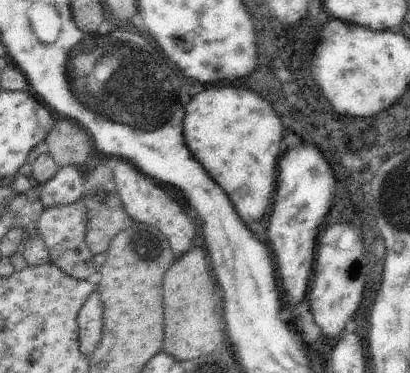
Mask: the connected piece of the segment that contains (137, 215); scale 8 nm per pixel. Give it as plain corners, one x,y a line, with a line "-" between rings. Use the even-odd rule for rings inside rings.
126,160
115,166
114,181
127,214
134,222
148,224
161,230
169,241
175,260
179,260
191,248
197,234
195,226
191,224
191,219
183,212
183,208
175,200
169,198
158,182
139,172
138,168
131,166

